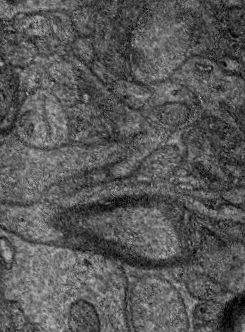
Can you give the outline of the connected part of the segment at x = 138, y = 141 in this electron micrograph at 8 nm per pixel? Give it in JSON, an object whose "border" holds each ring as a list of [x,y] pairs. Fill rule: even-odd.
{"border":[[[149,121],[145,122],[143,132],[128,142],[125,157],[107,168],[111,179],[130,177],[146,157],[164,146],[174,147],[185,158],[187,148],[182,140],[182,132],[169,132],[162,127],[154,127]]]}

